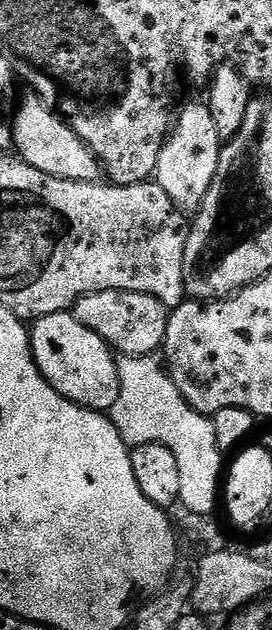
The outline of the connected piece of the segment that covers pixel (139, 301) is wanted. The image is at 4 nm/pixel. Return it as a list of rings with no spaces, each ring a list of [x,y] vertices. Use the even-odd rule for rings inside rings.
[[[108,290],[80,298],[73,305],[71,313],[75,320],[79,320],[79,324],[91,328],[91,332],[95,332],[95,336],[102,338],[110,350],[118,355],[127,358],[147,358],[156,355],[164,347],[171,310],[155,296]]]

